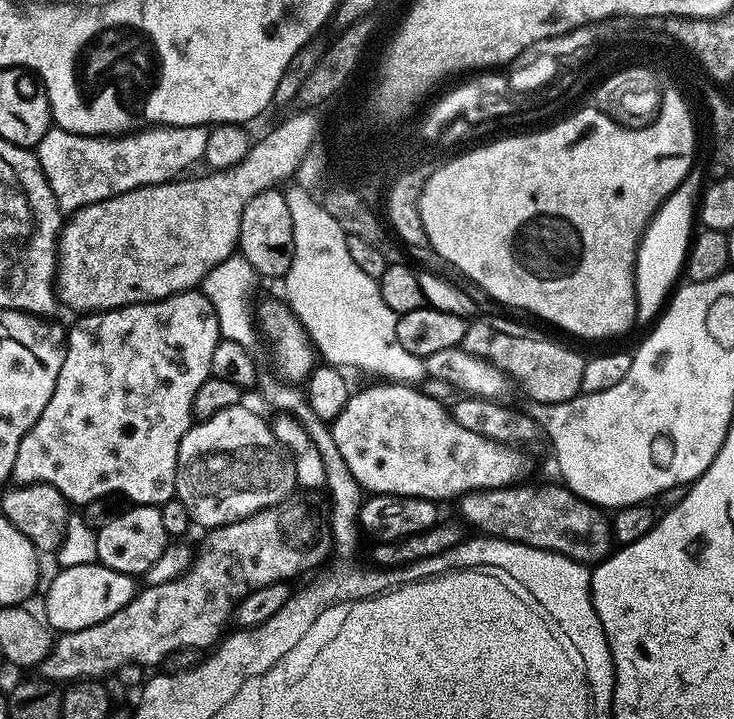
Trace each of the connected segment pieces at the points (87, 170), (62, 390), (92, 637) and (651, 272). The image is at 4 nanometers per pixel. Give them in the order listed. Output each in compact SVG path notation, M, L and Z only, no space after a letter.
M149 126L131 134L122 136L83 136L67 132L58 127L51 127L48 133L36 143L34 149L38 162L46 174L46 182L50 182L50 190L58 202L61 213L71 214L94 202L102 202L114 198L118 194L126 194L135 188L145 188L155 184L167 184L183 177L191 164L200 164L206 154L206 138L208 128L198 126Z
M189 290L176 292L167 296L165 300L150 300L142 304L131 304L125 308L112 308L108 312L90 312L79 317L80 320L73 328L66 332L66 347L68 353L62 362L62 370L58 373L58 382L54 386L54 394L50 394L50 402L46 402L46 410L34 422L34 426L18 446L18 458L14 458L11 479L17 485L49 484L54 486L68 499L69 505L83 506L92 500L112 498L119 494L121 497L129 496L133 505L151 504L159 506L173 499L176 494L176 467L178 466L178 446L188 429L194 423L192 403L194 394L198 394L198 386L206 382L212 375L210 358L214 358L214 346L218 346L222 339L218 314L204 296L203 291Z
M286 499L253 516L211 529L205 535L208 537L201 542L200 549L195 549L188 569L180 576L162 586L148 586L137 591L136 597L121 612L106 618L106 622L98 622L98 626L57 635L51 654L38 666L39 675L53 682L104 678L107 672L115 673L125 661L134 661L143 666L159 665L176 648L211 649L225 635L224 627L228 620L230 624L237 606L242 598L246 598L246 594L262 586L291 581L291 576L300 576L303 572L318 567L327 558L328 551L333 551L332 530L325 513L323 516L314 505L296 499Z
M685 180L681 182L681 184L676 185L676 189L674 191L670 192L668 194L668 197L666 198L666 202L664 203L661 208L659 208L658 211L656 211L656 216L652 221L648 223L647 230L644 231L644 237L640 239L640 248L638 251L636 251L636 324L642 326L642 324L645 324L645 326L651 325L653 321L659 317L662 309L665 307L666 301L669 299L670 293L673 291L674 285L677 283L675 282L676 279L679 278L679 276L682 276L682 269L685 267L686 264L686 257L688 254L688 249L690 247L690 241L694 235L694 227L692 228L692 220L694 224L694 217L697 215L698 212L698 197L701 195L702 192L702 182L692 182L692 193L695 194L695 196L688 196L688 183L686 183Z

